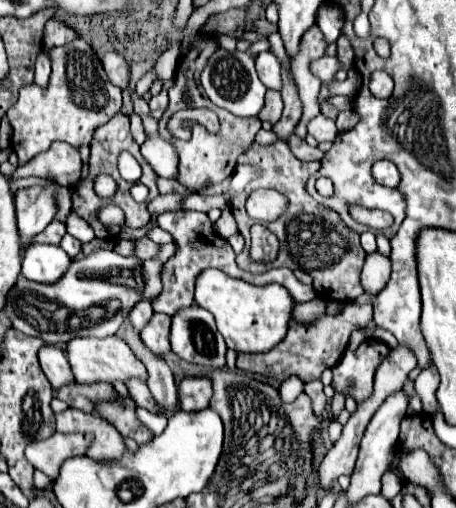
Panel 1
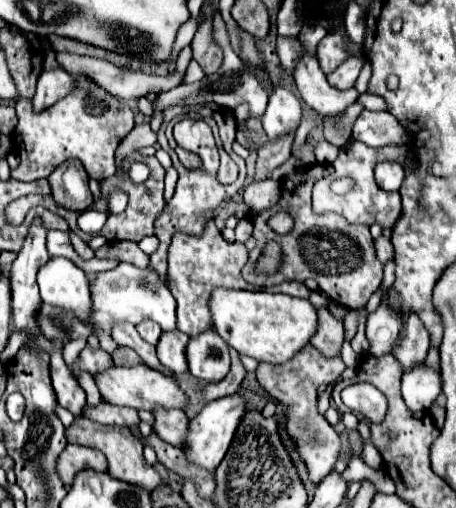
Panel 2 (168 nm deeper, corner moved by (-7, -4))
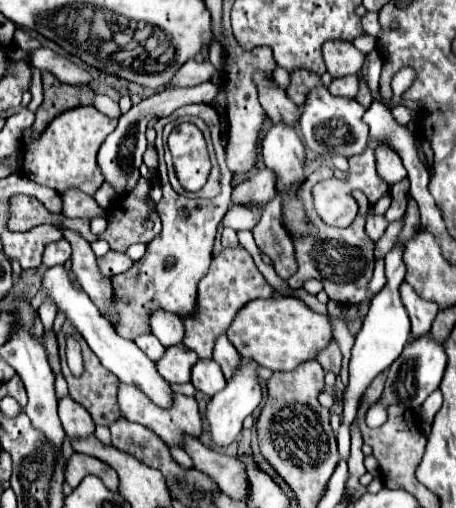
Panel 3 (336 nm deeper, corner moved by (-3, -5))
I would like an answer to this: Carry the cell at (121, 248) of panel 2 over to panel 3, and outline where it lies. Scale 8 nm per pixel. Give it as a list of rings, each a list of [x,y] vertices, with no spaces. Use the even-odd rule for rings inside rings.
[[[108,251],[104,257],[98,259],[98,267],[100,267],[100,273],[104,277],[114,277],[118,273],[128,271],[132,267],[132,259],[128,259],[124,253]]]

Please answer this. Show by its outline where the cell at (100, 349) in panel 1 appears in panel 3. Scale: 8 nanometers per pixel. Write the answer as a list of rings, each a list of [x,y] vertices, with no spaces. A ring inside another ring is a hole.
[[[120,383],[118,405],[120,405],[122,415],[128,421],[134,421],[134,423],[140,423],[140,425],[148,427],[150,431],[154,431],[156,435],[160,435],[160,439],[168,447],[180,447],[182,449],[184,435],[190,435],[190,437],[196,437],[196,439],[200,439],[200,435],[202,435],[202,417],[200,417],[200,411],[198,411],[198,405],[196,405],[194,397],[184,397],[184,395],[176,393],[174,405],[170,409],[160,409],[158,405],[150,403],[150,399],[142,391],[138,391],[136,387]]]

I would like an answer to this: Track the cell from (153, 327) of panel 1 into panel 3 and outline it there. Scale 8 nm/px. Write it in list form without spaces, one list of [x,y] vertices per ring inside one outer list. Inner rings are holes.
[[[174,345],[166,349],[164,357],[156,363],[156,369],[168,383],[188,383],[196,361],[198,355],[194,351],[184,345]]]

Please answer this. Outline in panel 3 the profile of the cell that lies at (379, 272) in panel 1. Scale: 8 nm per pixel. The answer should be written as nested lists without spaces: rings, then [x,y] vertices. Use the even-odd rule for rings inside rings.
[[[370,205],[368,217],[366,217],[366,233],[370,235],[370,239],[372,239],[372,241],[378,241],[378,239],[382,237],[382,233],[384,233],[386,227],[388,227],[386,217],[384,217],[384,215],[376,215],[376,213],[374,213],[374,207]]]

